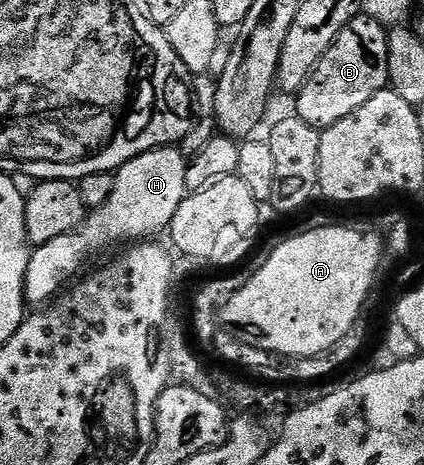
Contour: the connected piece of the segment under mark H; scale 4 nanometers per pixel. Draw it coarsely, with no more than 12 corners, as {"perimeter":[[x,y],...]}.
{"perimeter":[[170,146],[118,168],[77,231],[32,249],[26,301],[47,305],[92,256],[164,233],[187,195]]}

